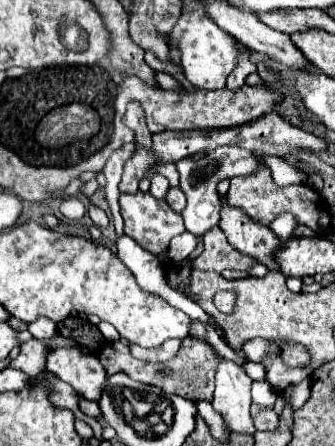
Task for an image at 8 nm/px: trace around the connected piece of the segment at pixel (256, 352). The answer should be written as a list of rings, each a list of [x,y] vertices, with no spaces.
[[[250,339],[242,345],[242,351],[246,353],[246,357],[250,361],[260,361],[262,355],[266,355],[266,347],[270,347],[270,343],[266,343],[266,339]]]

